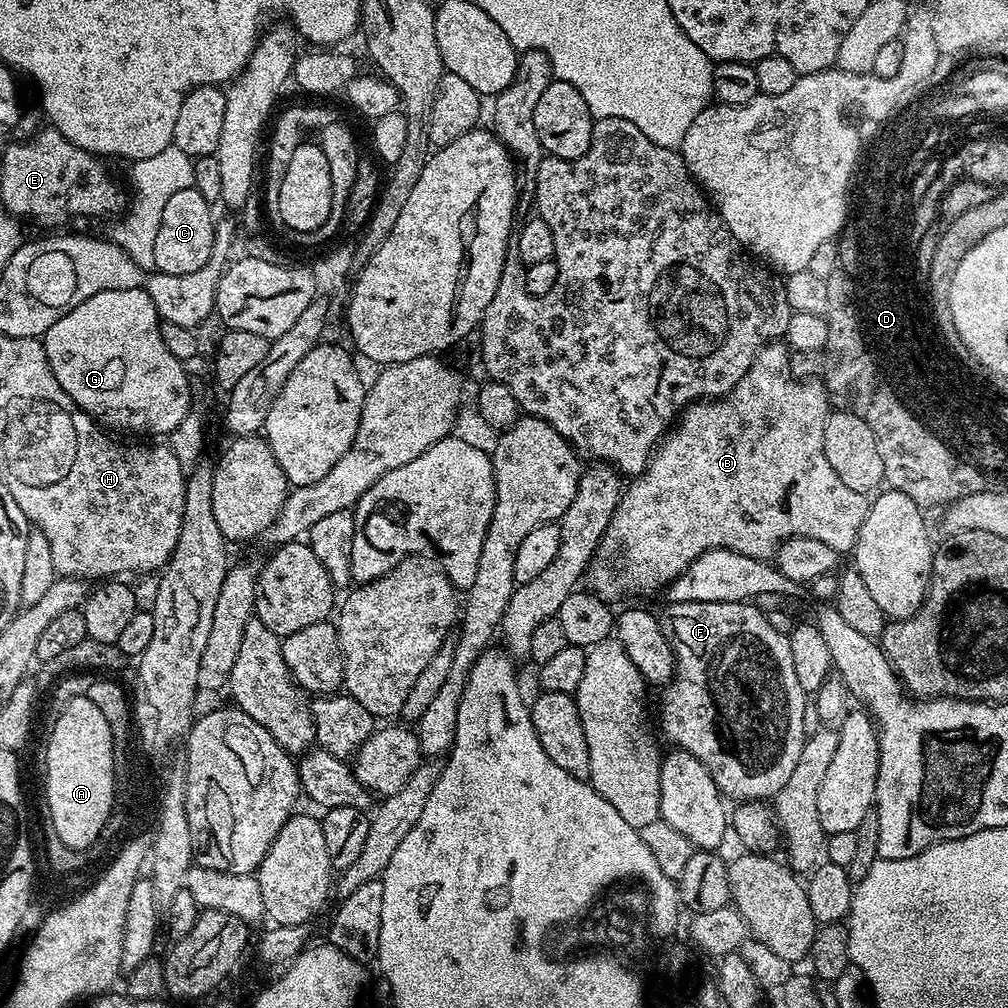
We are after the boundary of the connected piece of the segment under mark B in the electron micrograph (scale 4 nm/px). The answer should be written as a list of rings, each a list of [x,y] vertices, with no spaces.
[[[765,343],[752,359],[752,365],[746,370],[746,374],[728,391],[727,396],[713,399],[711,402],[689,403],[679,413],[674,427],[652,453],[648,467],[623,489],[623,496],[616,508],[616,513],[610,518],[603,538],[602,556],[604,552],[605,558],[612,560],[612,568],[593,567],[586,580],[587,587],[601,600],[615,602],[619,596],[624,596],[627,592],[656,592],[659,588],[667,589],[673,580],[684,575],[693,560],[698,559],[704,552],[714,551],[716,548],[736,551],[738,554],[749,555],[750,558],[765,561],[771,561],[785,542],[797,538],[817,540],[841,554],[851,553],[855,549],[856,540],[860,537],[860,527],[864,525],[864,520],[868,517],[869,501],[866,499],[865,493],[850,490],[850,486],[844,485],[842,478],[838,478],[838,474],[834,474],[834,469],[826,459],[824,449],[826,422],[830,415],[828,392],[819,379],[795,378],[791,372],[789,357],[789,349],[783,343]]]

